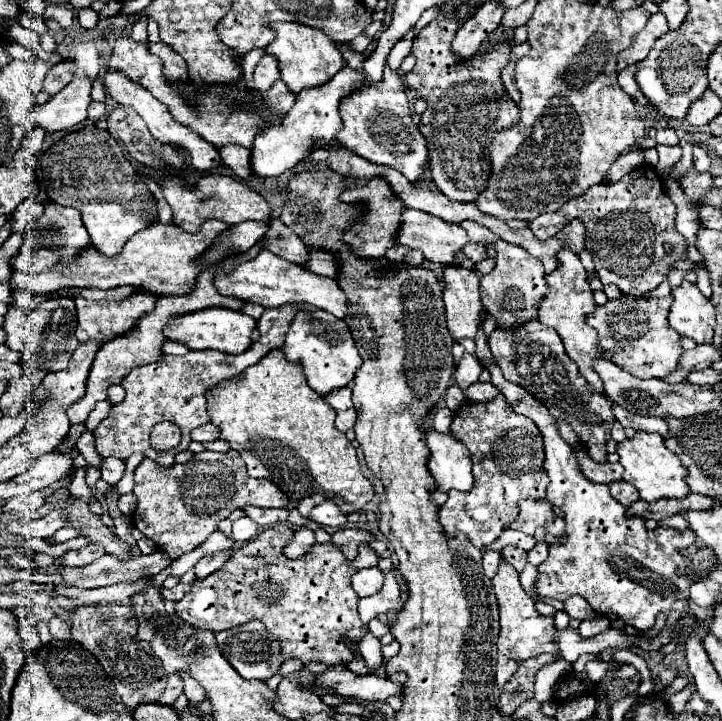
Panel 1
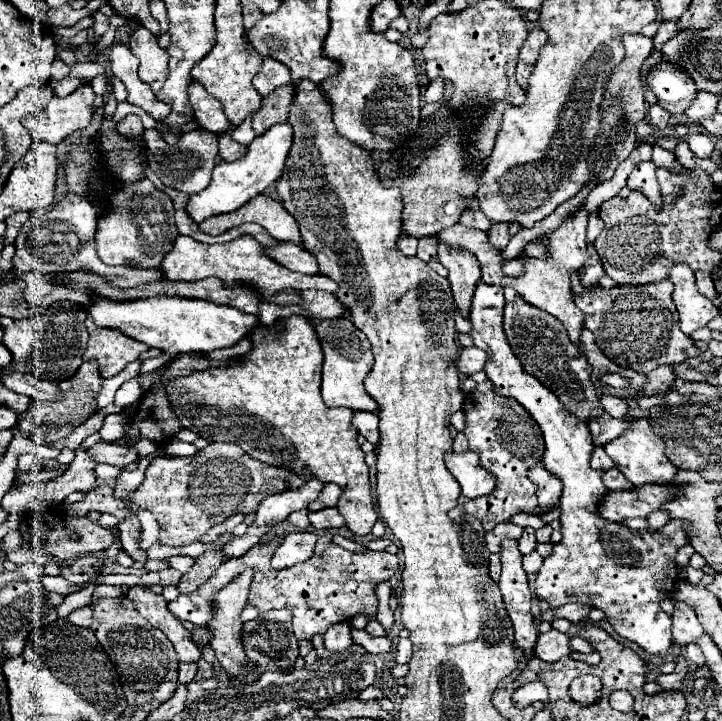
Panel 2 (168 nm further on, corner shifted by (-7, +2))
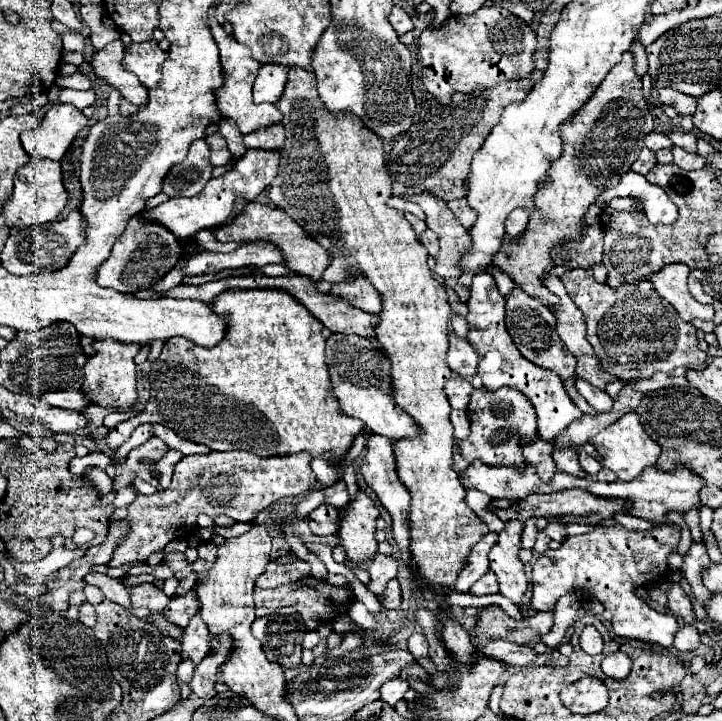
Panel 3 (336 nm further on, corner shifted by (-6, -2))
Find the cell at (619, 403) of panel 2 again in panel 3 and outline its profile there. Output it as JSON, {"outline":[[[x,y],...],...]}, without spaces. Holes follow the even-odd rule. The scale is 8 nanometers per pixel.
{"outline":[[[577,378],[575,388],[577,388],[577,392],[593,406],[593,410],[595,410],[597,414],[601,414],[601,412],[611,412],[611,408],[613,408],[613,398],[611,398],[607,392],[597,390],[597,388],[591,388],[591,384],[587,384],[583,378]]]}

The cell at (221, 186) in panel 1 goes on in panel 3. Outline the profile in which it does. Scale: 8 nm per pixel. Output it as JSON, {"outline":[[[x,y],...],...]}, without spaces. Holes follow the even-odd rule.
{"outline":[[[251,202],[245,206],[243,214],[239,214],[233,224],[227,226],[219,226],[215,230],[215,238],[219,242],[251,242],[251,240],[267,240],[279,246],[279,250],[285,256],[285,266],[289,266],[291,270],[311,276],[313,280],[321,280],[323,270],[327,268],[327,264],[331,262],[327,256],[327,250],[319,244],[315,244],[315,240],[311,240],[303,228],[299,228],[299,224],[295,224],[295,220],[291,220],[291,216],[287,216],[287,212],[283,212],[277,206],[267,206],[267,204],[259,204],[259,202]]]}

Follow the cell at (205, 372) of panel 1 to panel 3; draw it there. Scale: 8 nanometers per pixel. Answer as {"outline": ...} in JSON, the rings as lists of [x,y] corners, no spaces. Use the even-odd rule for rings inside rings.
{"outline":[[[357,278],[355,282],[334,284],[330,294],[343,298],[351,306],[357,306],[359,310],[369,312],[369,314],[377,314],[379,308],[381,308],[379,294],[375,292],[373,285],[368,280],[363,280],[363,278]]]}

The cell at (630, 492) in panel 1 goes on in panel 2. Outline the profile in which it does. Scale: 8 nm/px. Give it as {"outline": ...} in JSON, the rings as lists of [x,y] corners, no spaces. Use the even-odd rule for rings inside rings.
{"outline":[[[618,468],[606,470],[606,472],[602,474],[602,482],[604,482],[604,486],[606,486],[608,490],[630,490],[630,488],[634,488],[634,486],[620,474]]]}

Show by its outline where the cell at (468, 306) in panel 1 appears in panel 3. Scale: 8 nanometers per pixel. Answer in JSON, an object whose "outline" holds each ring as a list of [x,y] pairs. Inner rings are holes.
{"outline":[[[427,192],[425,194],[417,194],[417,196],[405,196],[405,200],[409,200],[409,202],[415,202],[415,204],[419,204],[421,208],[423,208],[423,212],[425,212],[425,222],[427,222],[427,228],[429,230],[433,230],[437,236],[439,236],[439,242],[441,242],[441,250],[439,250],[439,254],[437,254],[437,258],[435,258],[435,272],[445,280],[443,284],[445,286],[449,286],[449,288],[453,288],[455,292],[457,292],[457,296],[461,298],[461,302],[467,302],[469,300],[469,288],[465,288],[465,286],[461,286],[459,284],[459,262],[461,262],[461,258],[467,254],[467,250],[471,248],[471,236],[467,234],[467,230],[461,226],[461,222],[453,216],[453,212],[447,208],[447,204],[443,202],[443,200],[439,200],[439,198],[435,198],[435,196],[429,196]]]}

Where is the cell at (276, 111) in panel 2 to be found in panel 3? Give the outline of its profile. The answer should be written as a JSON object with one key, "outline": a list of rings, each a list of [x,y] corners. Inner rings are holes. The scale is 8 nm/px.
{"outline":[[[281,124],[259,128],[259,132],[251,132],[251,134],[243,136],[243,142],[247,148],[263,148],[263,150],[283,148],[285,128]]]}

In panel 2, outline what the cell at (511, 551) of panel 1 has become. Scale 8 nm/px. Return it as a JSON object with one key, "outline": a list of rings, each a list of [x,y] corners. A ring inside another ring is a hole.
{"outline":[[[524,528],[522,532],[522,538],[518,540],[518,546],[520,546],[520,552],[526,556],[530,552],[534,552],[536,548],[536,534],[534,534],[534,528]]]}

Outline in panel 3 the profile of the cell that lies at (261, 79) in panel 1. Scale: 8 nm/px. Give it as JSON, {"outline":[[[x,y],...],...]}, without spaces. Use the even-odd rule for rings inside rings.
{"outline":[[[261,64],[259,74],[253,84],[253,100],[255,102],[277,102],[287,84],[287,66],[279,64]]]}

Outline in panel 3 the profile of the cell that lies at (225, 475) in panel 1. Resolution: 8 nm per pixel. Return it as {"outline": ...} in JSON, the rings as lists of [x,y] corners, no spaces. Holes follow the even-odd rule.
{"outline":[[[213,450],[209,454],[183,456],[183,460],[175,464],[169,488],[157,490],[151,496],[137,492],[137,498],[127,506],[127,516],[121,520],[121,524],[125,524],[129,532],[113,550],[109,566],[143,564],[151,554],[163,550],[167,542],[175,538],[187,540],[197,528],[197,516],[201,512],[211,518],[225,514],[235,522],[253,522],[255,516],[273,502],[287,496],[307,494],[317,484],[317,478],[311,470],[311,460],[312,456],[308,452],[281,458],[259,458],[243,450]]]}

